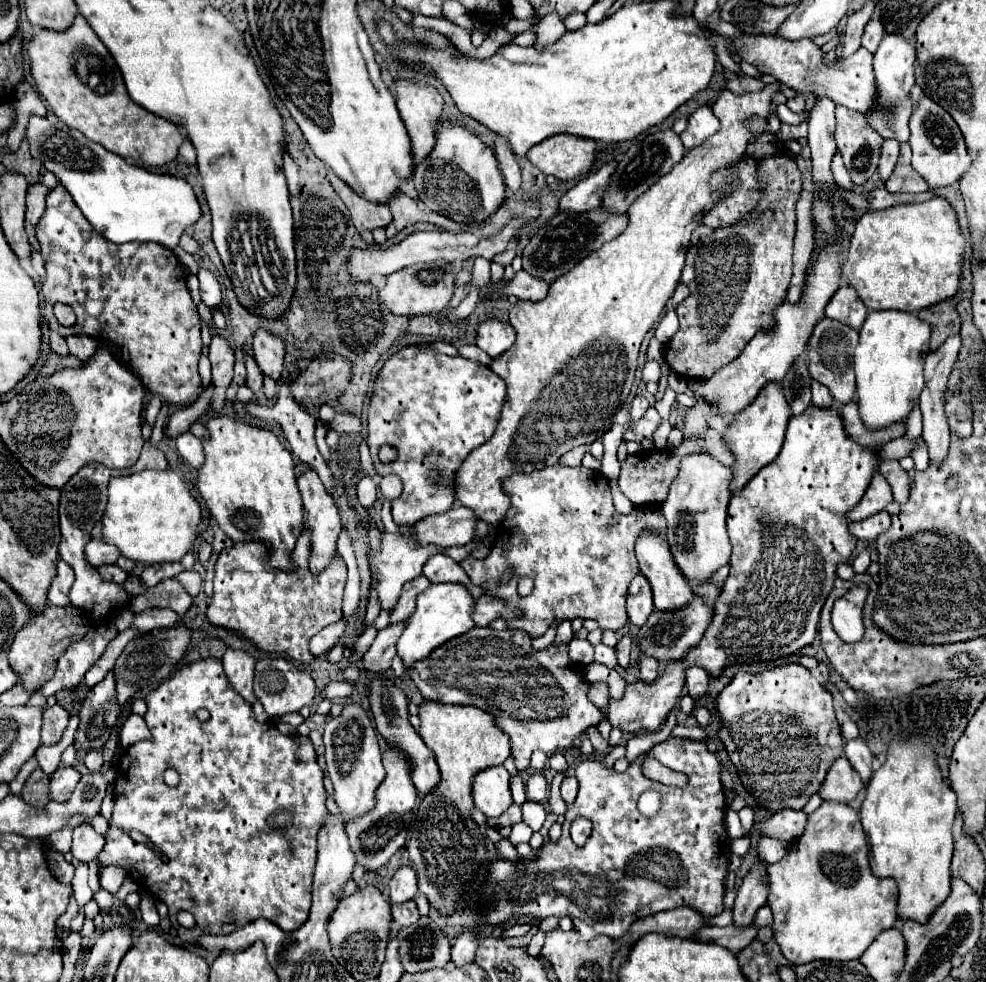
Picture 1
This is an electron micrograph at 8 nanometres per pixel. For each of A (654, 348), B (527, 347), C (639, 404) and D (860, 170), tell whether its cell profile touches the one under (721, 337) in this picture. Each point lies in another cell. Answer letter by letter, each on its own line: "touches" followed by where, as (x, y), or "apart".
A: touches (664, 353)
B: touches (684, 263)
C: apart
D: apart

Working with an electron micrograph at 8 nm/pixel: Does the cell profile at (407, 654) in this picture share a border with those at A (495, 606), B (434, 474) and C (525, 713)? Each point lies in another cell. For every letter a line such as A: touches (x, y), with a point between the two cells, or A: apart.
A: touches (472, 612)
B: apart
C: touches (441, 646)

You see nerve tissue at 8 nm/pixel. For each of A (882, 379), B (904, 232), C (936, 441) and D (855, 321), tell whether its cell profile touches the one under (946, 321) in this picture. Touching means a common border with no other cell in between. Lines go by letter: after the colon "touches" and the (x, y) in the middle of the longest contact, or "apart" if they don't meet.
A: touches (930, 328)
B: touches (935, 303)
C: touches (943, 343)
D: apart

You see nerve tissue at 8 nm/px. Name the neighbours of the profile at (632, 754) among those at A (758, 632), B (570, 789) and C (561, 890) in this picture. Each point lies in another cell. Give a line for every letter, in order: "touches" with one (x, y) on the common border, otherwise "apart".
A: touches (657, 729)
B: apart
C: touches (650, 749)

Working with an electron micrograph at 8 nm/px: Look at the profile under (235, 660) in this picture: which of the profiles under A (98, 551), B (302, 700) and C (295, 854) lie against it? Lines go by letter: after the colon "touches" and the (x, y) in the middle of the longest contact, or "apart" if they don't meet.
A: apart
B: touches (253, 682)
C: touches (232, 688)

